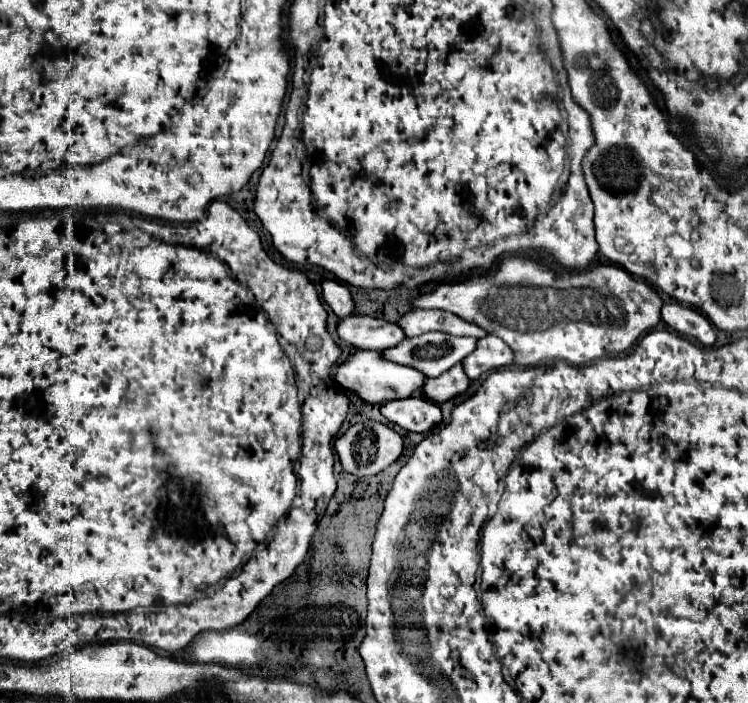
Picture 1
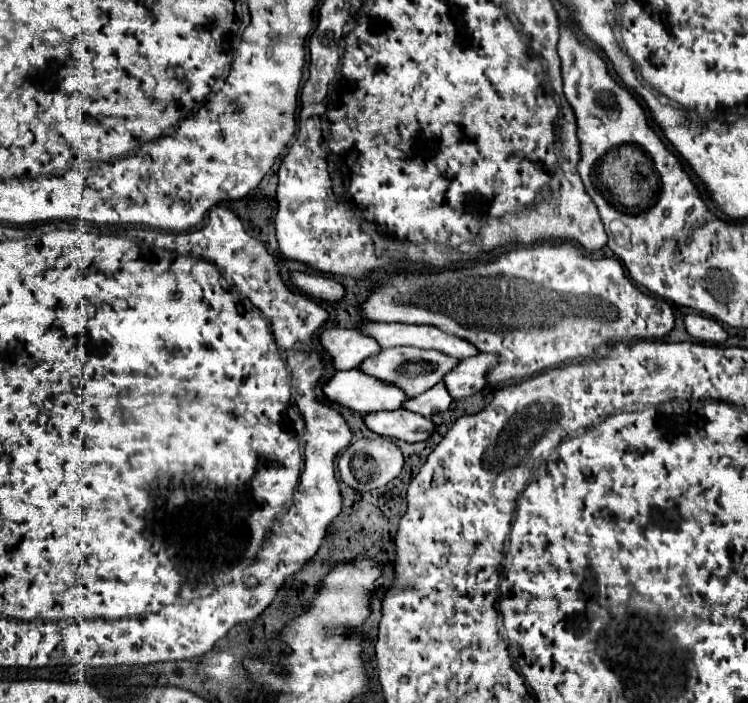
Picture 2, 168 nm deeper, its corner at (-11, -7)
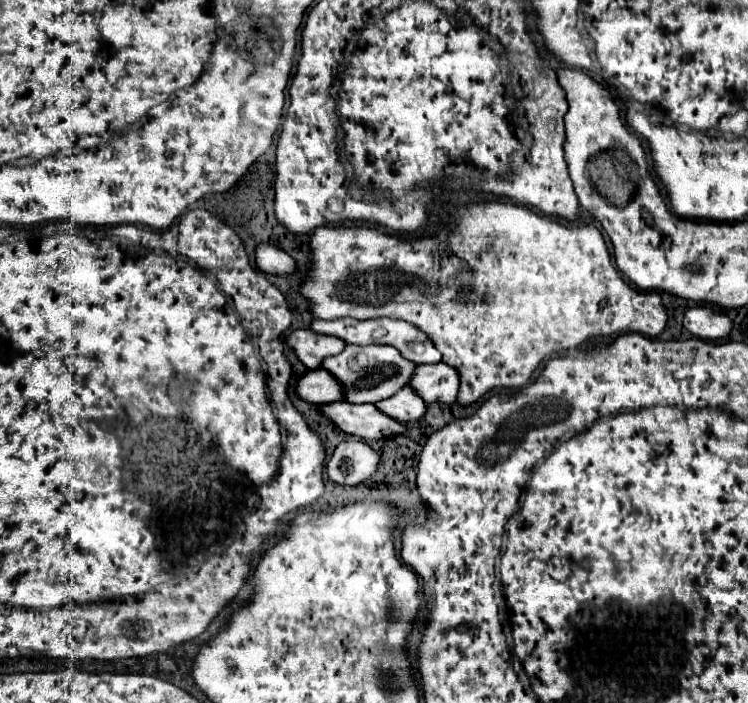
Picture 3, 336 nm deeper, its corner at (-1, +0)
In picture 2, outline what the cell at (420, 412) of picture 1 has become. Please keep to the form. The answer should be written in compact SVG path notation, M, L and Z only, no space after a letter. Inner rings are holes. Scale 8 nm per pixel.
M404 410L364 414L364 424L370 432L378 436L396 438L404 442L428 440L428 436L434 430L434 424L428 418L418 416L414 412L404 412Z

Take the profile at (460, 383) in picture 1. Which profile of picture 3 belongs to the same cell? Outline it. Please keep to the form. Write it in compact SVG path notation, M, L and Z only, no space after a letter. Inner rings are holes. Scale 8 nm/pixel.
M404 387L396 395L384 399L384 401L378 401L376 405L380 411L384 411L386 415L390 415L402 423L420 419L426 413L426 401L412 387Z

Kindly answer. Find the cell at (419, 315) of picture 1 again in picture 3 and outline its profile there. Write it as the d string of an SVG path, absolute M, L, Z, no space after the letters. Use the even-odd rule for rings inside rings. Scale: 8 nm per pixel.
M378 317L378 319L368 319L368 321L360 321L360 319L334 319L334 321L324 321L324 319L316 319L312 323L312 329L316 329L318 333L324 335L334 335L334 337L342 337L348 343L354 345L370 345L370 343L382 343L382 345L394 345L396 349L400 349L400 353L410 359L416 361L418 365L422 363L438 363L442 359L440 351L436 349L436 345L430 341L430 337L426 337L426 333L422 333L422 329L402 321L402 319L388 319L388 317Z

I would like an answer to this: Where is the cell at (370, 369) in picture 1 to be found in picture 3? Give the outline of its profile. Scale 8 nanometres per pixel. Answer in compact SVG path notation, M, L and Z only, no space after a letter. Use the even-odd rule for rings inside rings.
M326 369L308 371L296 385L296 393L300 399L316 405L344 401L344 389L338 385L338 379L330 375Z

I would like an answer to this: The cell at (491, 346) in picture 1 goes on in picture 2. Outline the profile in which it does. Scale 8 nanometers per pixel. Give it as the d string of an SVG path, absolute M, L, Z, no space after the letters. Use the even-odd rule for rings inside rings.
M476 354L468 360L460 360L448 376L444 376L444 386L454 400L468 398L486 386L486 372L496 364L494 354Z

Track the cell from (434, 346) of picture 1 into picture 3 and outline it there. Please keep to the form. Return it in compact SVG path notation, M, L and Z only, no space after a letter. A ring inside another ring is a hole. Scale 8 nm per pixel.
M346 345L340 355L326 359L322 367L326 367L344 385L348 403L378 403L406 387L418 365L402 357L392 345Z

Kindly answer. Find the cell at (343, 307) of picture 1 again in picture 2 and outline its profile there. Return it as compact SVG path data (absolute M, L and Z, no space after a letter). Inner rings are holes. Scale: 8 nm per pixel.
M288 272L290 282L300 288L304 294L310 294L314 298L322 300L340 300L344 296L344 286L336 280L324 278L320 274L312 272Z

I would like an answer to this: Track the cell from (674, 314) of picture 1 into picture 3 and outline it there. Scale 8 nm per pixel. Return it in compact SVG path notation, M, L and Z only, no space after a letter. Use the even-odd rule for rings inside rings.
M699 304L690 307L684 315L684 327L698 339L722 339L730 333L732 323L726 315Z

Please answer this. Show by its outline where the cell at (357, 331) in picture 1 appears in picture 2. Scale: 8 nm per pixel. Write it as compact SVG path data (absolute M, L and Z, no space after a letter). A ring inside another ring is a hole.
M324 330L320 334L320 344L336 370L352 370L364 358L380 352L376 340L356 330Z

